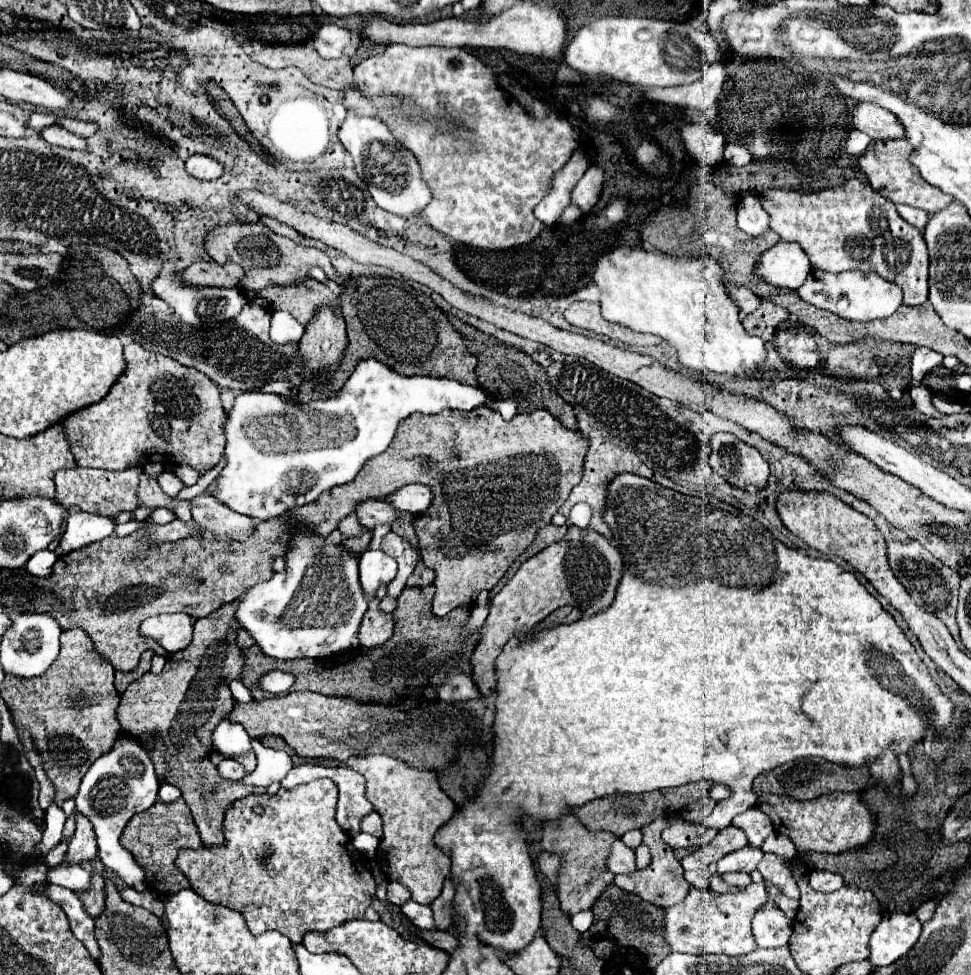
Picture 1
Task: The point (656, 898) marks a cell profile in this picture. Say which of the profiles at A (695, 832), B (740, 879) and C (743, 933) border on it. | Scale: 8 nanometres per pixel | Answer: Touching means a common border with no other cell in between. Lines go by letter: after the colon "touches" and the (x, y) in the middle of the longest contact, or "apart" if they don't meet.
A: touches (662, 838)
B: apart
C: touches (679, 901)

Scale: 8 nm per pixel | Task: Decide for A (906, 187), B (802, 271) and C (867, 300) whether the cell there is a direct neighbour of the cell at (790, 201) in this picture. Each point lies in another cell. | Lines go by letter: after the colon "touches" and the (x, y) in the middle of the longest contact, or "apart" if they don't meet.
A: touches (876, 191)
B: touches (802, 249)
C: touches (865, 271)

